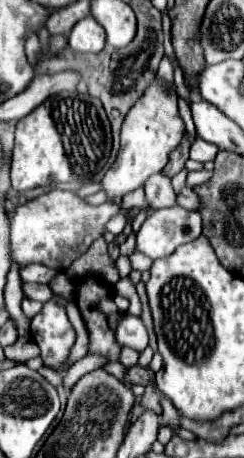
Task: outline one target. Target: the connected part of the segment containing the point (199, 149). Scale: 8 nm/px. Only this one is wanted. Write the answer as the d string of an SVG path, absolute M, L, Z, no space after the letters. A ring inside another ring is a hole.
M197 137L195 141L193 141L193 145L191 145L191 159L193 161L201 161L201 163L205 163L205 161L213 161L217 155L217 145L213 145L213 143L207 143L207 141L203 141L201 137Z

